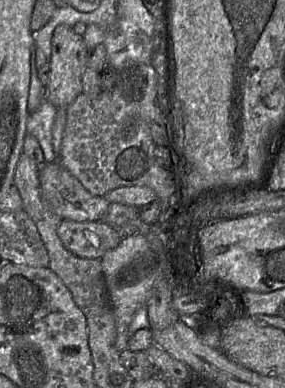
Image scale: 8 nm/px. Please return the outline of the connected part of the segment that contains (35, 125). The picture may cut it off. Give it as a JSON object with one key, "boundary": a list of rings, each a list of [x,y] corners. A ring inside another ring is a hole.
{"boundary":[[[43,100],[38,109],[28,115],[26,132],[34,136],[42,149],[45,162],[57,160],[52,144],[52,128],[57,108]]]}

